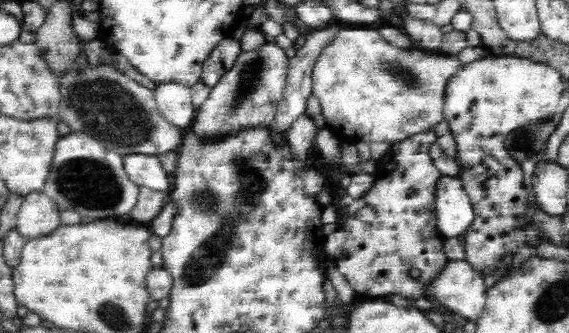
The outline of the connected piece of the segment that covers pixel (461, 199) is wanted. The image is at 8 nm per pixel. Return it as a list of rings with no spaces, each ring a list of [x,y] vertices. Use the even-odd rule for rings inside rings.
[[[442,177],[436,192],[438,231],[445,239],[465,237],[476,218],[475,208],[463,183],[454,177]]]

